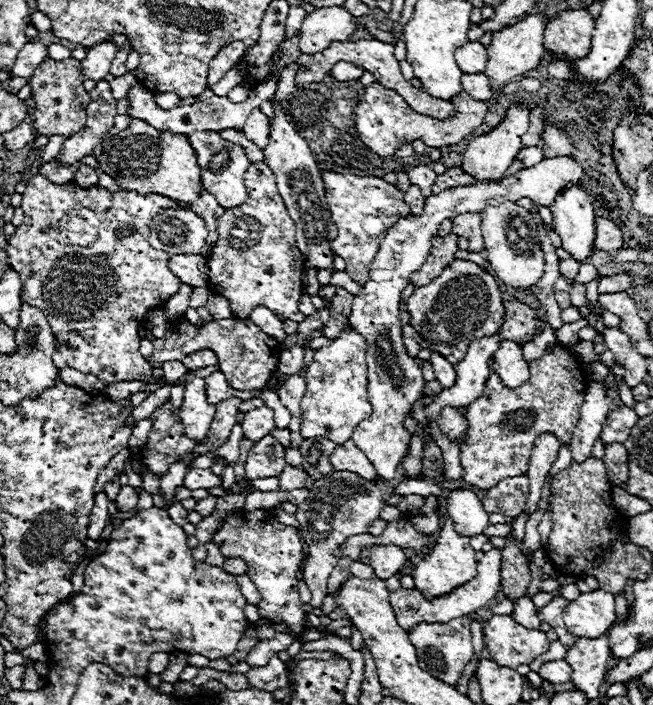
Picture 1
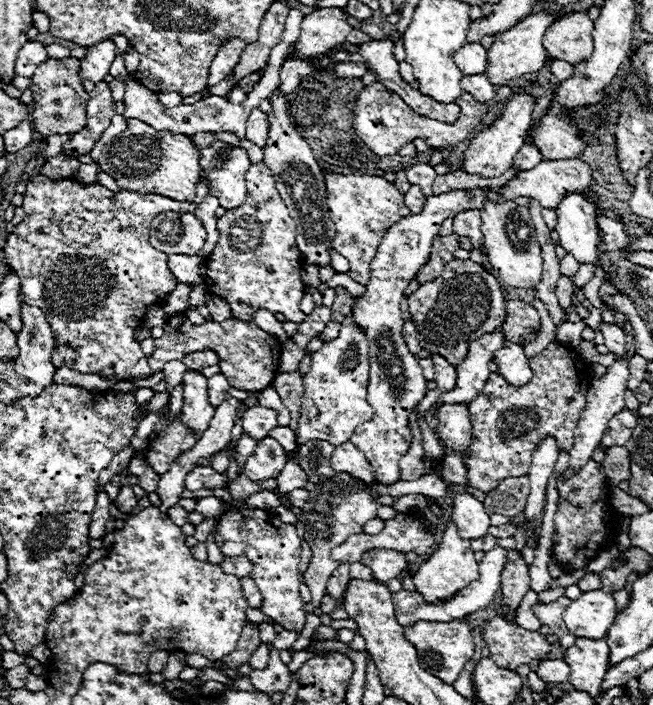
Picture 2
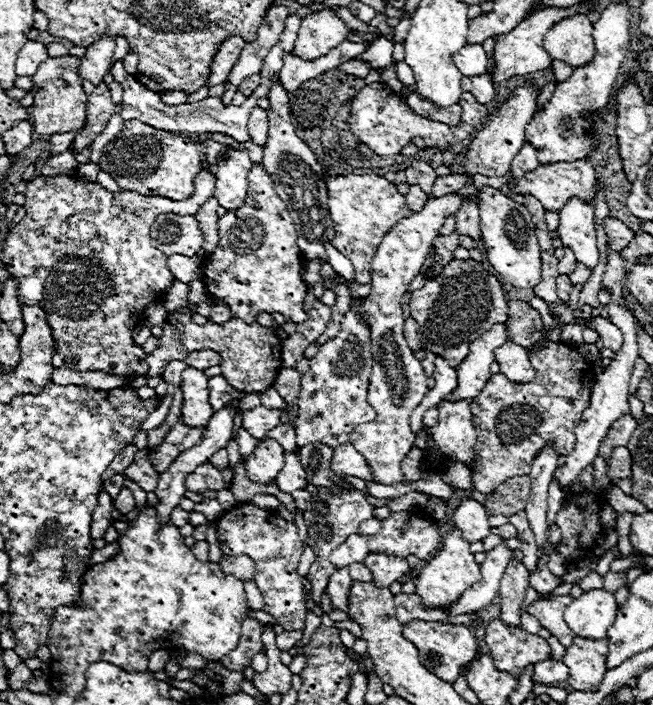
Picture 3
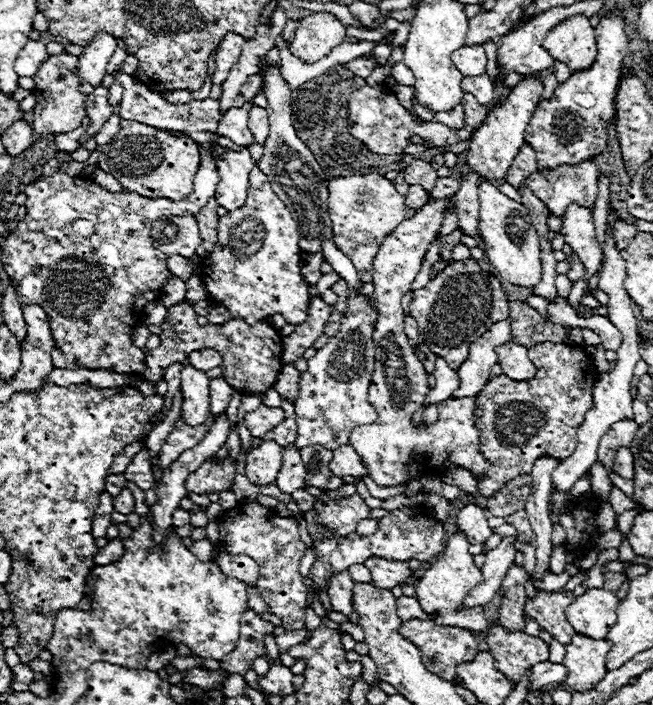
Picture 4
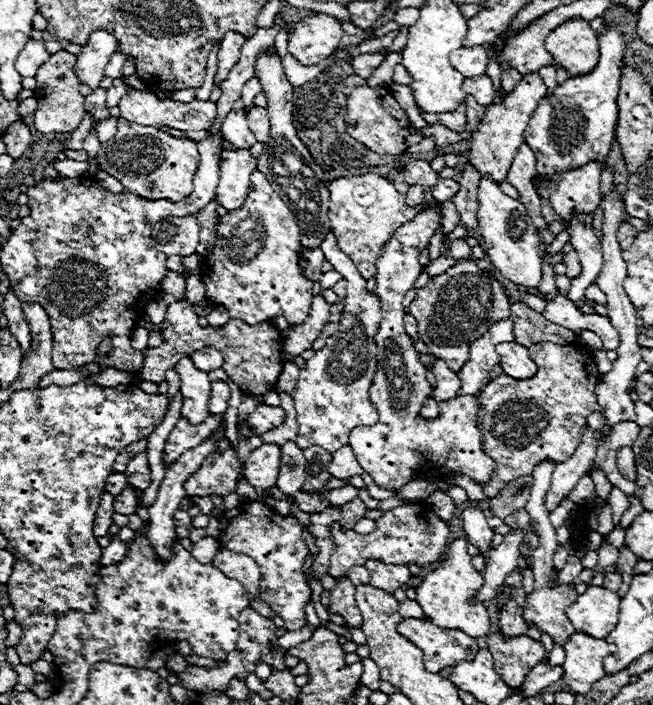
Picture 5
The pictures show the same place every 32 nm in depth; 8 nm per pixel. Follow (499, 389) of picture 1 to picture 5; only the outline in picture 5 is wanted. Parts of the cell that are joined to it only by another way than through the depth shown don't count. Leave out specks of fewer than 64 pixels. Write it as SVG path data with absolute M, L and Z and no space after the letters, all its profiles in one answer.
M534 344L528 352L538 364L538 374L532 380L508 380L508 376L500 374L500 380L490 380L478 396L478 428L484 436L484 450L498 464L492 482L482 486L490 498L496 496L496 492L500 492L510 480L532 476L536 464L544 460L552 460L556 464L568 460L580 446L586 418L592 412L600 412L596 388L602 374L596 370L596 362L586 348Z

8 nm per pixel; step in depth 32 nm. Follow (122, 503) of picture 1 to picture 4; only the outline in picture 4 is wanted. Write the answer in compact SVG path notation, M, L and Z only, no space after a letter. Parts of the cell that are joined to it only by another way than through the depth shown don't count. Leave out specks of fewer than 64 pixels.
M124 488L124 492L120 492L120 496L114 498L114 510L124 512L124 514L134 512L134 496L128 488Z

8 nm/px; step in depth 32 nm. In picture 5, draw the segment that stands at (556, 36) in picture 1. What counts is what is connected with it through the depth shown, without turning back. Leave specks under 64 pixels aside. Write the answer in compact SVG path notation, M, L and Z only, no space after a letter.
M582 18L564 22L546 38L546 48L552 52L554 62L566 68L568 76L592 72L600 60L598 38L590 24Z

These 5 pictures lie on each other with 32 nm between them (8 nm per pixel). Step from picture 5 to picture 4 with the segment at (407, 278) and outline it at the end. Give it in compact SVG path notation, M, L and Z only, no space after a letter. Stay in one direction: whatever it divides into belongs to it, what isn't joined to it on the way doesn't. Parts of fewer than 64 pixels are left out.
M452 198L446 200L430 200L420 212L416 212L410 220L404 220L378 250L374 258L374 292L372 298L380 312L376 322L376 332L372 336L376 346L376 370L372 374L372 384L368 392L370 404L378 412L378 420L374 426L360 426L352 430L350 444L356 448L360 460L364 460L364 468L368 468L370 478L378 486L400 486L408 482L408 464L422 464L424 474L444 476L452 468L464 468L474 478L484 476L488 470L488 460L478 452L480 432L474 424L474 397L451 398L437 404L439 416L434 424L414 426L412 414L422 406L424 398L430 392L426 382L426 370L416 356L416 350L410 346L408 336L404 334L404 310L402 296L410 290L416 274L420 272L422 258L438 234L444 218L446 204L454 206Z

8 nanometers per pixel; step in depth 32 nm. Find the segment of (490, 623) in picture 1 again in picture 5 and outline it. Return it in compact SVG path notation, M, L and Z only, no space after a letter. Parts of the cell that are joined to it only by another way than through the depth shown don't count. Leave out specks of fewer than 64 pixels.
M502 632L488 636L488 650L494 656L494 668L504 676L512 688L522 686L530 668L534 668L544 658L544 648L528 636L506 640Z

